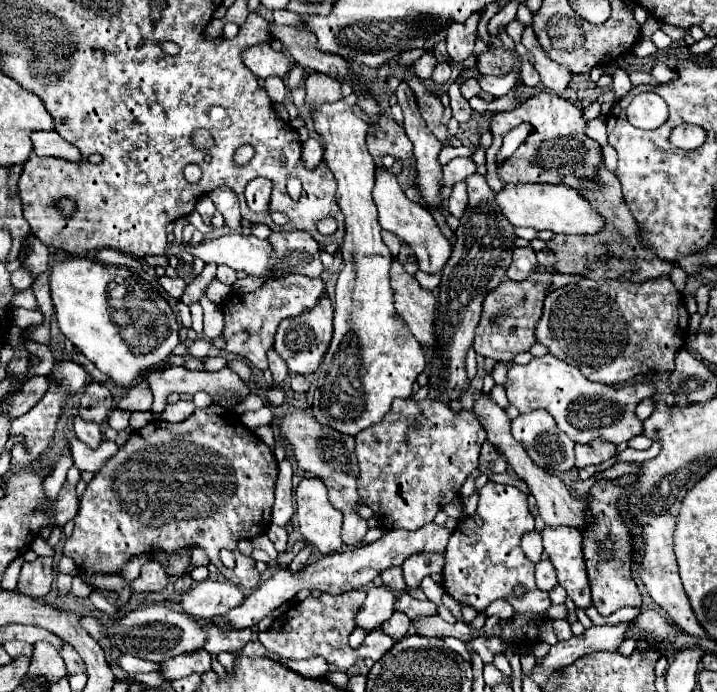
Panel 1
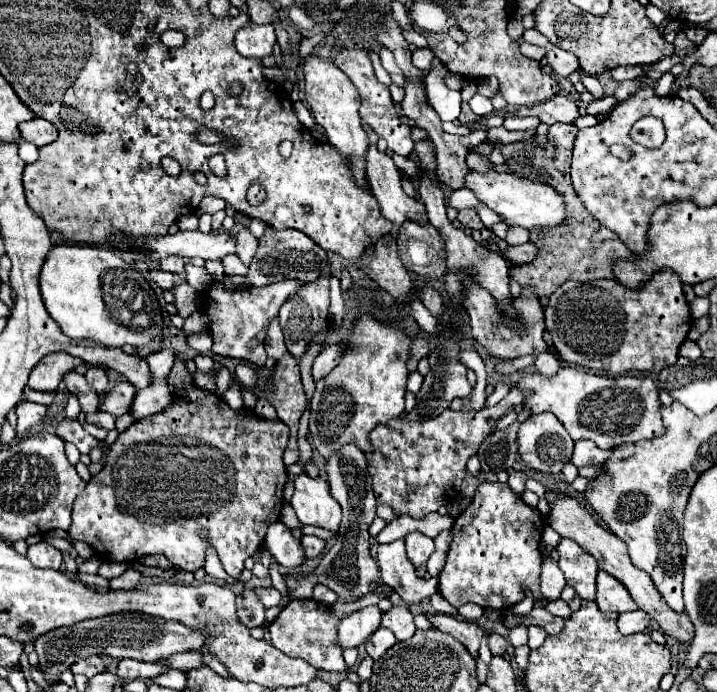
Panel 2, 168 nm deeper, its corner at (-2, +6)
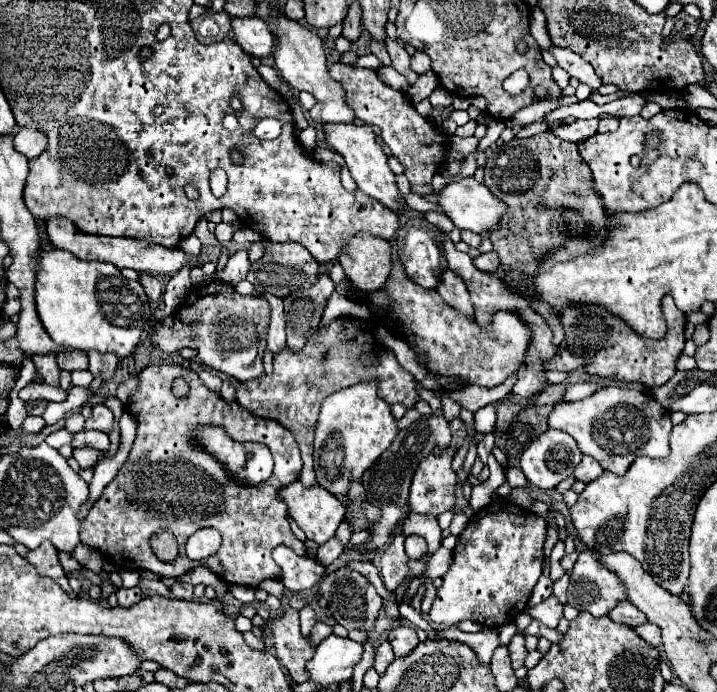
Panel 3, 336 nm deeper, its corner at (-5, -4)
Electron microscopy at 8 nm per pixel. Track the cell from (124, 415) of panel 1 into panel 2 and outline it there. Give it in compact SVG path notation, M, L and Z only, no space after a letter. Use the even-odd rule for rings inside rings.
M95 412L95 414L85 414L85 422L105 428L105 430L113 430L115 428L115 418L111 414L105 412Z

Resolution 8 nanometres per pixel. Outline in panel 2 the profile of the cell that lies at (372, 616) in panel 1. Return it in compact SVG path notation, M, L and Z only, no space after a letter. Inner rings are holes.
M367 606L337 624L337 644L345 648L361 646L377 628L381 620L381 610L377 606Z

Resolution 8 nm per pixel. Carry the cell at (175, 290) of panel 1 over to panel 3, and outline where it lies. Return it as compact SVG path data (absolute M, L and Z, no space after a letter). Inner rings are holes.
M140 274L140 284L144 286L144 292L148 294L150 300L160 300L162 298L162 284L158 278L150 276L150 274Z

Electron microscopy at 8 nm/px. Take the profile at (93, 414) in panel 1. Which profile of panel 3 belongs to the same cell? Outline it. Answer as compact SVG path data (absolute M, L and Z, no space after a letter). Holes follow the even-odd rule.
M104 354L104 356L88 356L90 358L90 372L94 378L102 378L104 382L108 382L114 372L116 372L116 364L118 364L118 358L116 354Z

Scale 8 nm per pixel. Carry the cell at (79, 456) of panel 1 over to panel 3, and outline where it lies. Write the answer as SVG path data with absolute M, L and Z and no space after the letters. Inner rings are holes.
M60 428L60 430L56 430L56 432L52 432L52 434L48 434L46 436L46 442L48 442L48 446L52 446L52 448L60 448L60 446L66 446L66 444L72 444L72 440L74 440L74 434L72 432L68 432L66 428Z

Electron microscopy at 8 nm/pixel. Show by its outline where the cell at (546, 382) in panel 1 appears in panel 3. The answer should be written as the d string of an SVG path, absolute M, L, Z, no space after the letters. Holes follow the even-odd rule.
M608 386L584 400L558 402L548 416L548 426L568 432L582 454L596 458L604 470L614 474L624 474L638 456L664 458L670 452L670 414L650 394L634 388Z

